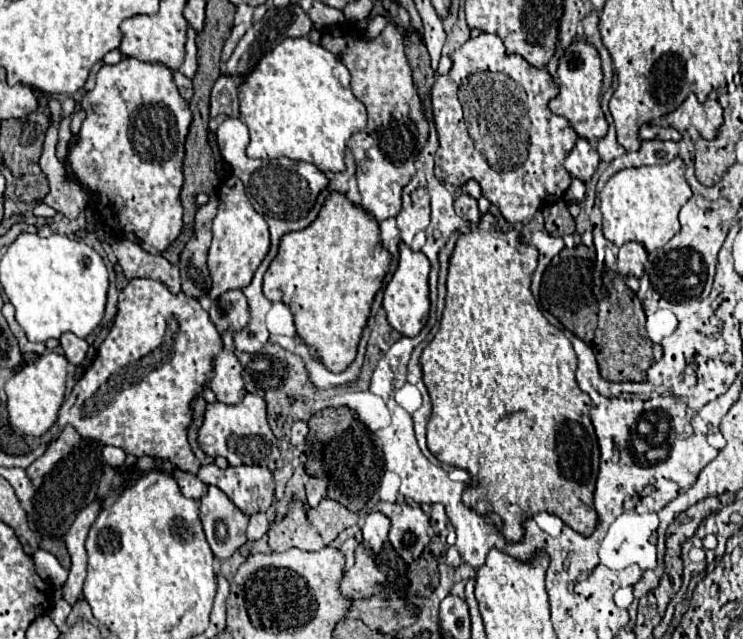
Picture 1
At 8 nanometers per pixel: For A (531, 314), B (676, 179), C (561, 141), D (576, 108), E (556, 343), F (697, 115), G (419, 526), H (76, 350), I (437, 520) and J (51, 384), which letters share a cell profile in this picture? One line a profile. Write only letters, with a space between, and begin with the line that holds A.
A E
B
C
D
F
G
H
I
J

